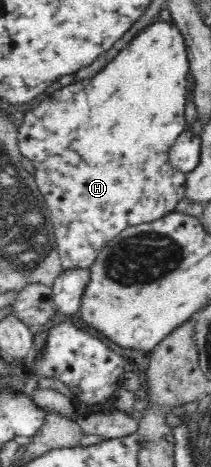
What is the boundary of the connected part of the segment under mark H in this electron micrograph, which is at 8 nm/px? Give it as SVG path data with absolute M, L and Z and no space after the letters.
M174 19L173 21L153 21L148 27L141 29L118 51L114 59L111 59L110 63L107 63L93 78L82 79L56 90L50 100L41 101L35 109L26 113L22 125L17 130L19 148L21 155L29 159L36 170L34 179L48 206L50 225L55 233L63 269L90 268L102 248L122 233L126 227L148 223L169 214L174 211L178 201L186 196L187 177L178 174L177 170L170 164L169 151L176 139L186 130L185 107L188 102L188 69L189 55L186 51L186 38L182 35L181 27Z

